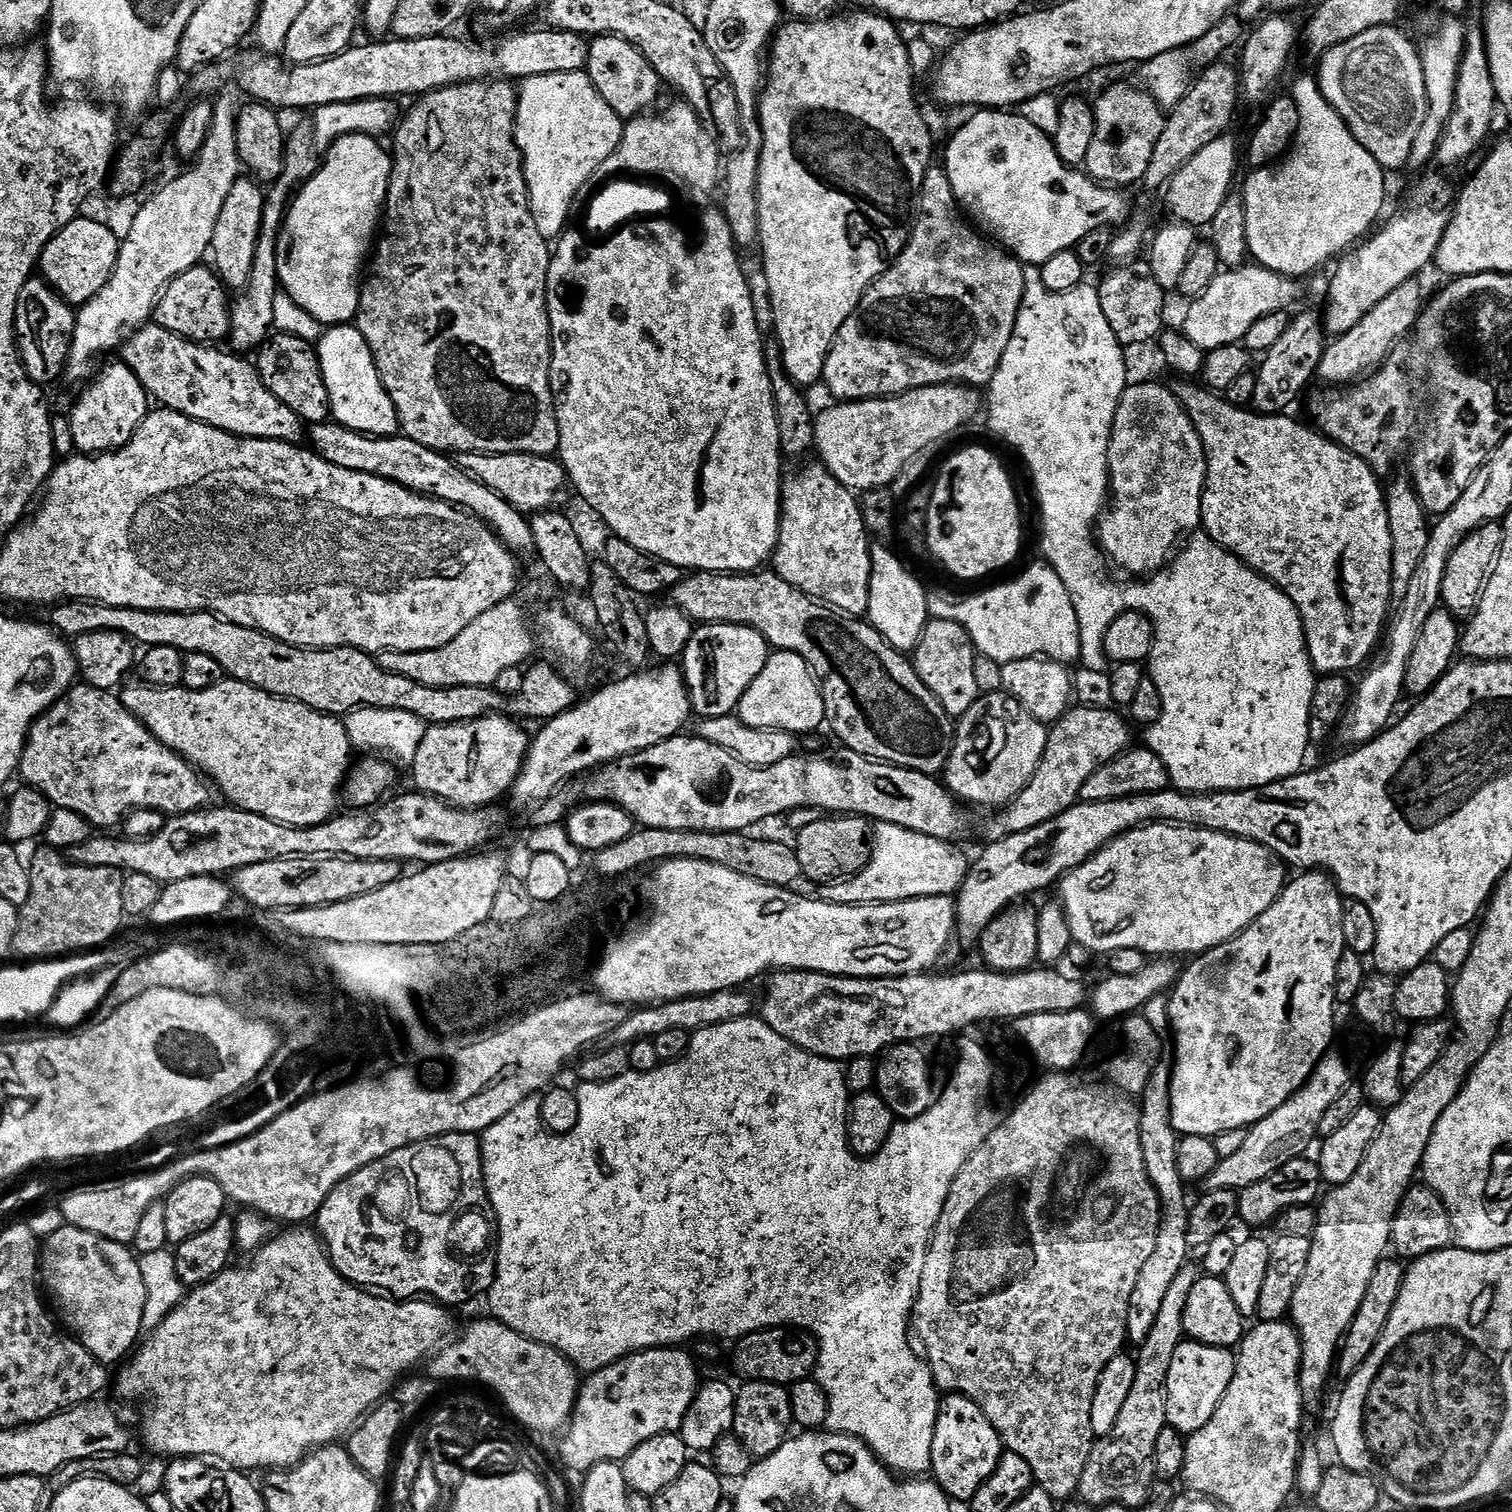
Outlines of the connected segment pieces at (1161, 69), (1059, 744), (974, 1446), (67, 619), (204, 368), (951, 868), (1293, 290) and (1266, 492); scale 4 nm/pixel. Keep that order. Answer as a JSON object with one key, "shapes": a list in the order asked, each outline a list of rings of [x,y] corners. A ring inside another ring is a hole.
{"shapes":[[[[1239,15],[1224,16],[1211,30],[1202,34],[1202,38],[1198,38],[1188,47],[1175,48],[1166,54],[1158,54],[1153,60],[1143,61],[1138,68],[1138,71],[1141,72],[1139,83],[1159,102],[1161,108],[1165,110],[1176,108],[1178,102],[1182,102],[1182,98],[1188,92],[1194,79],[1194,73],[1217,63],[1223,57],[1220,56],[1223,52],[1228,52],[1236,43],[1236,47],[1241,43],[1246,32],[1246,28],[1243,26],[1245,27]]],[[[1072,706],[1061,720],[1051,725],[1046,750],[1038,770],[1034,770],[1034,778],[1030,778],[1022,794],[1003,805],[997,811],[1000,813],[989,822],[988,832],[992,840],[1001,840],[1010,834],[1022,834],[1026,830],[1034,830],[1034,826],[1042,826],[1042,822],[1050,822],[1080,800],[1082,785],[1090,774],[1094,774],[1094,770],[1129,751],[1133,743],[1132,732],[1128,729],[1129,721],[1124,721],[1114,711],[1111,707]]],[[[948,1394],[940,1401],[940,1413],[934,1426],[931,1479],[953,1502],[971,1502],[974,1494],[994,1474],[1006,1449],[1000,1443],[1000,1431],[982,1414],[980,1407],[968,1396]]],[[[91,600],[61,602],[51,612],[51,627],[61,637],[75,638],[98,630],[114,630],[145,649],[174,646],[174,650],[185,654],[210,654],[210,658],[214,658],[231,679],[253,684],[283,700],[302,702],[327,716],[343,718],[356,708],[389,708],[406,710],[406,714],[414,714],[431,726],[477,720],[493,710],[503,709],[500,707],[506,704],[505,697],[491,687],[422,686],[422,682],[382,670],[375,655],[357,648],[295,648],[265,632],[231,624],[214,612],[147,612],[94,604]]],[[[150,322],[131,333],[130,339],[121,345],[120,358],[142,382],[149,397],[157,399],[167,411],[250,440],[299,441],[299,436],[306,432],[304,421],[286,402],[278,402],[270,394],[255,363],[243,355],[218,349],[196,344]]],[[[877,823],[874,828],[872,857],[867,866],[855,876],[821,887],[819,899],[845,904],[913,900],[923,896],[955,897],[964,884],[970,867],[969,857],[959,852],[955,843],[930,838],[902,826]]],[[[1248,267],[1221,271],[1214,282],[1210,282],[1208,289],[1191,301],[1192,309],[1184,316],[1182,331],[1187,340],[1194,342],[1194,346],[1211,350],[1227,344],[1239,344],[1243,341],[1246,330],[1250,330],[1258,318],[1291,309],[1291,304],[1299,298],[1299,279],[1279,276],[1269,268]]],[[[1196,382],[1176,383],[1180,384],[1172,384],[1170,389],[1184,407],[1189,416],[1189,422],[1194,424],[1208,459],[1208,477],[1204,483],[1202,514],[1200,515],[1203,531],[1215,544],[1221,544],[1226,551],[1233,552],[1239,560],[1249,564],[1255,572],[1262,574],[1270,582],[1274,582],[1294,601],[1304,623],[1304,633],[1308,643],[1308,653],[1312,659],[1312,667],[1316,669],[1317,673],[1352,674],[1355,668],[1363,669],[1369,663],[1368,655],[1372,651],[1374,651],[1373,653],[1377,651],[1378,645],[1385,635],[1386,625],[1390,620],[1390,609],[1393,607],[1390,518],[1388,517],[1386,488],[1383,483],[1380,485],[1381,477],[1365,460],[1358,458],[1358,454],[1354,454],[1342,447],[1341,444],[1336,444],[1328,439],[1323,431],[1316,429],[1315,432],[1314,429],[1307,428],[1306,425],[1299,424],[1296,420],[1291,420],[1291,415],[1261,416],[1255,410],[1230,403],[1223,395],[1213,392],[1199,383],[1197,383],[1198,385]]]]}

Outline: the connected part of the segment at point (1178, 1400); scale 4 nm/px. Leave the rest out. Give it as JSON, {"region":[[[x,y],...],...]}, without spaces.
{"region":[[[1185,1339],[1174,1353],[1174,1362],[1170,1365],[1168,1375],[1168,1427],[1185,1434],[1202,1430],[1202,1426],[1206,1426],[1206,1422],[1214,1418],[1214,1410],[1218,1410],[1218,1402],[1222,1402],[1222,1394],[1226,1394],[1235,1369],[1236,1356],[1229,1349],[1215,1348],[1209,1344],[1200,1344],[1197,1340]]]}

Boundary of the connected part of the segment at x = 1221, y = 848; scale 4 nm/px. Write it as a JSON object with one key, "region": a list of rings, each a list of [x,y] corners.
{"region":[[[1149,822],[1131,828],[1099,848],[1082,866],[1059,881],[1058,902],[1064,907],[1073,941],[1089,953],[1142,950],[1148,958],[1195,957],[1244,932],[1280,897],[1286,865],[1264,844],[1209,828]]]}

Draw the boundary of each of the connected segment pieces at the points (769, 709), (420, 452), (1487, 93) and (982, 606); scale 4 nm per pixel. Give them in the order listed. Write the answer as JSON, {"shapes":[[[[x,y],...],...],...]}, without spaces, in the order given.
{"shapes":[[[[773,651],[768,657],[762,674],[750,682],[746,694],[740,700],[738,715],[746,726],[786,730],[793,734],[812,732],[819,724],[825,723],[824,699],[816,675],[806,662],[793,652]]],[[[335,422],[313,424],[310,436],[311,432],[313,444],[311,447],[316,455],[326,462],[342,466],[342,470],[381,476],[382,479],[401,484],[403,488],[408,488],[412,492],[419,492],[421,496],[431,496],[433,500],[455,504],[483,520],[512,552],[531,553],[535,549],[536,543],[529,517],[514,506],[510,506],[510,502],[506,502],[506,498],[490,490],[490,486],[478,482],[470,474],[462,471],[459,463],[451,455],[422,446],[403,434],[368,436],[364,432],[355,432]]],[[[1469,23],[1458,70],[1454,111],[1450,114],[1450,122],[1446,122],[1446,130],[1434,157],[1435,163],[1460,164],[1463,160],[1470,159],[1479,150],[1480,143],[1487,138],[1495,112],[1498,112],[1498,101],[1494,90],[1494,78],[1490,74],[1488,51],[1484,49],[1484,30],[1479,23]]],[[[1046,562],[1039,563],[1030,565],[1017,580],[996,584],[973,596],[943,596],[929,591],[929,617],[958,622],[970,634],[977,653],[1001,665],[1037,658],[1075,665],[1080,658],[1080,635],[1074,602],[1070,602],[1062,578]]]]}

